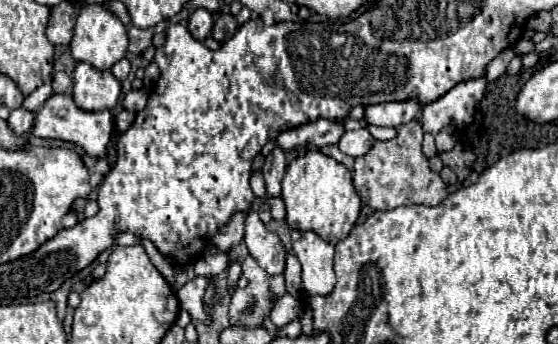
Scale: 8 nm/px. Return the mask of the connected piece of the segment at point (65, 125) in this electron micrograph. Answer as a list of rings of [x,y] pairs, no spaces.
[[[54,94],[52,98],[46,100],[42,110],[36,114],[36,122],[30,132],[38,138],[56,138],[56,140],[72,142],[72,144],[80,146],[88,156],[98,160],[98,158],[106,156],[106,146],[110,142],[112,128],[114,128],[113,115],[108,110],[86,112],[74,104],[70,94]]]

